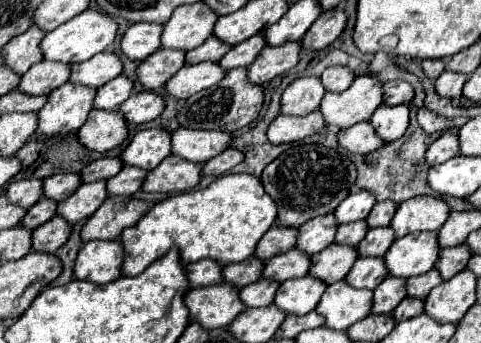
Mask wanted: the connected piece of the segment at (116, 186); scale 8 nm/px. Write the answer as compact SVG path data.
M125 165L115 177L107 181L109 195L135 195L147 177L145 169Z

